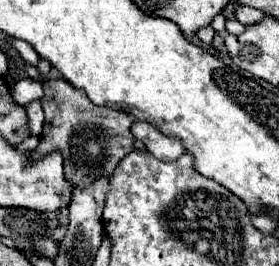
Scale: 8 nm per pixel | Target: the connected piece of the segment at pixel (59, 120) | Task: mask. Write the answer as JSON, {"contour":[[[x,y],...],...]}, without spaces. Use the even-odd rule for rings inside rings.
{"contour":[[[47,80],[43,84],[45,96],[41,100],[45,110],[45,126],[39,146],[31,156],[45,156],[51,150],[59,150],[65,158],[65,174],[73,186],[87,186],[105,172],[113,172],[125,154],[133,148],[133,136],[129,132],[133,116],[109,106],[95,106],[83,90],[73,88],[67,80]]]}

